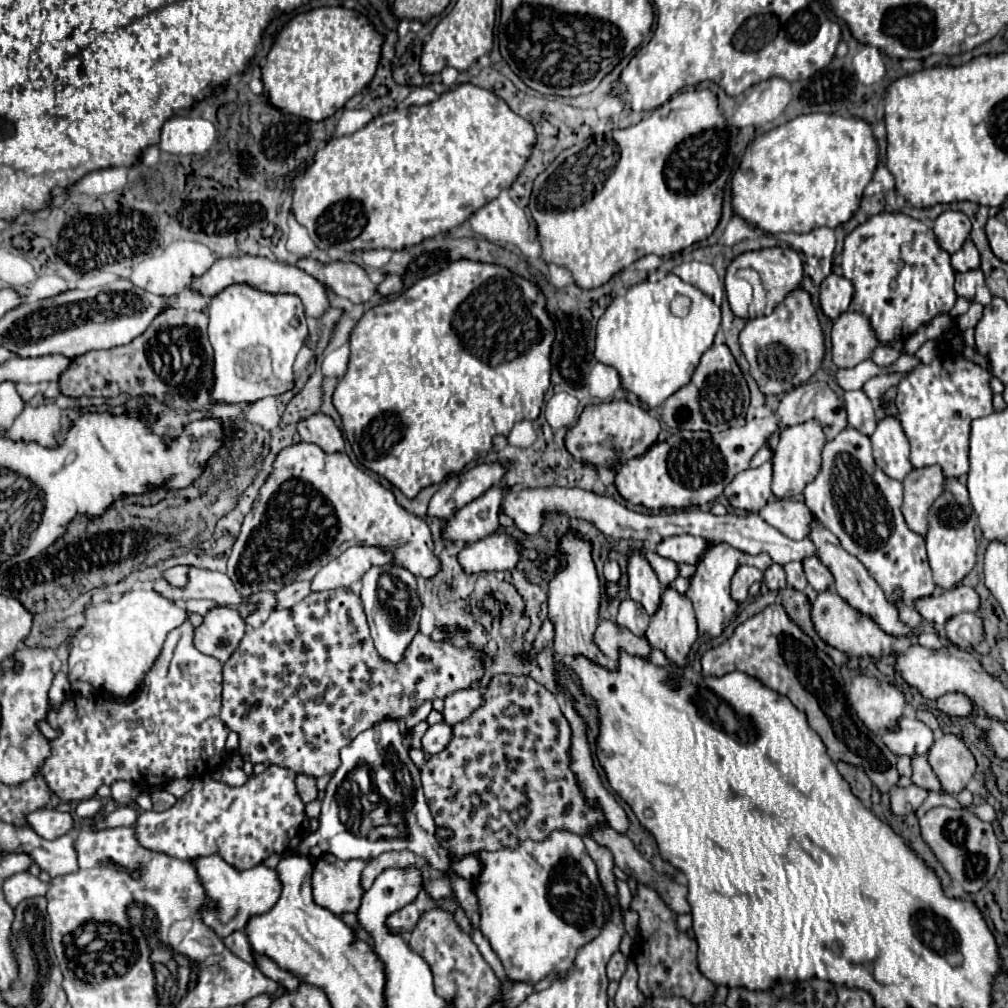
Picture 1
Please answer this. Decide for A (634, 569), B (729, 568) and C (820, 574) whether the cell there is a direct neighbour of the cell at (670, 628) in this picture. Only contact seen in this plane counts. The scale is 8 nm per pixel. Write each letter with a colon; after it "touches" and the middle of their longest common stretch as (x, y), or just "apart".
A: touches (659, 603)
B: touches (694, 612)
C: apart

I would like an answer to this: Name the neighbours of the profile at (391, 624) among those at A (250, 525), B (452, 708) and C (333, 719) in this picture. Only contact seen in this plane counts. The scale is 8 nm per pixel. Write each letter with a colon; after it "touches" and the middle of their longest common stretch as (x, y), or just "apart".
A: touches (405, 568)
B: apart
C: touches (373, 639)

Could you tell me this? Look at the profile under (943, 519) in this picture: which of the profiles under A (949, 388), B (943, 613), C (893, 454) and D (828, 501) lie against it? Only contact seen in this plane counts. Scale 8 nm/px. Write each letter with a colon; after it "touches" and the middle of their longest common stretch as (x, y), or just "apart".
A: touches (954, 477)
B: touches (952, 586)
C: apart
D: touches (929, 563)

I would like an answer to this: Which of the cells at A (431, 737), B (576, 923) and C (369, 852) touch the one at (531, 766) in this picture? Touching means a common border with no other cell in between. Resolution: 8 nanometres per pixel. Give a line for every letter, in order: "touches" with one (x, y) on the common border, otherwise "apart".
A: touches (447, 745)
B: touches (530, 839)
C: touches (425, 799)

